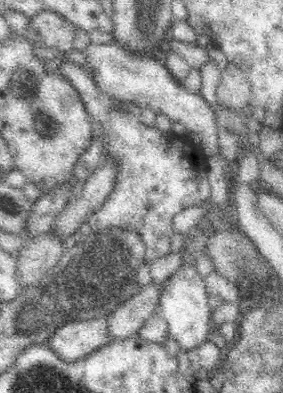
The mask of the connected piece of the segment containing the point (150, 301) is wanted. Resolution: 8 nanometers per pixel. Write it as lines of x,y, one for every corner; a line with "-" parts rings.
149,283
147,287
138,288
134,297
123,301
118,308
104,319
106,323
106,345
111,343
123,343
127,341
131,335
138,333
143,325
151,318
151,315
158,310
159,297
161,294
162,285

